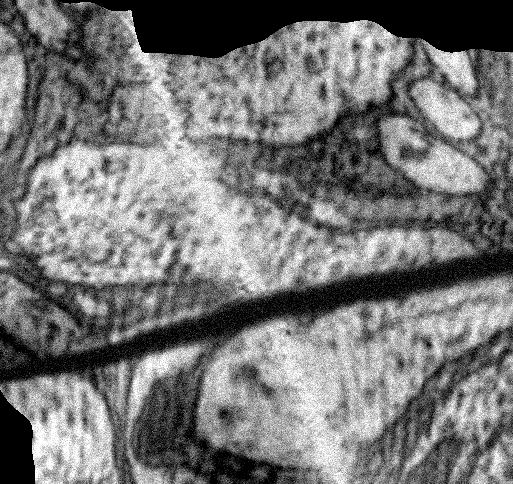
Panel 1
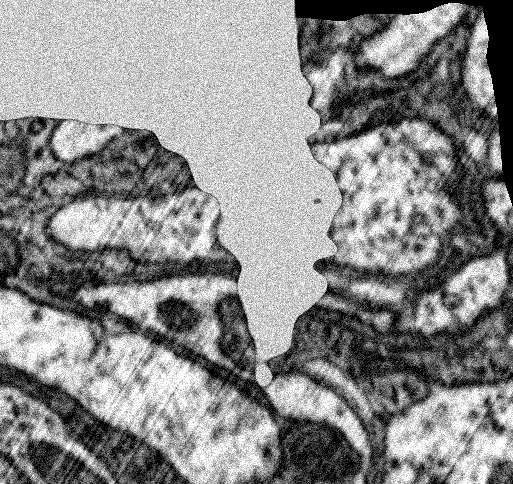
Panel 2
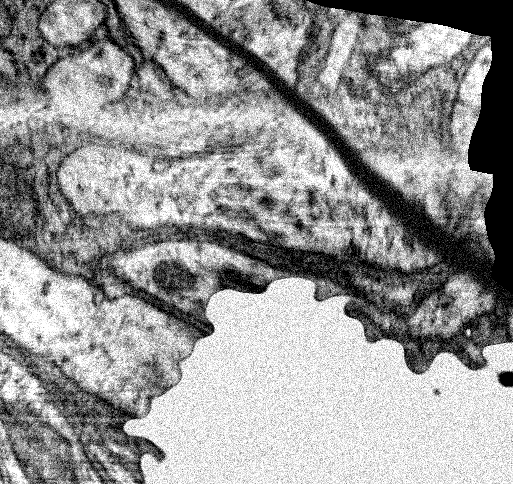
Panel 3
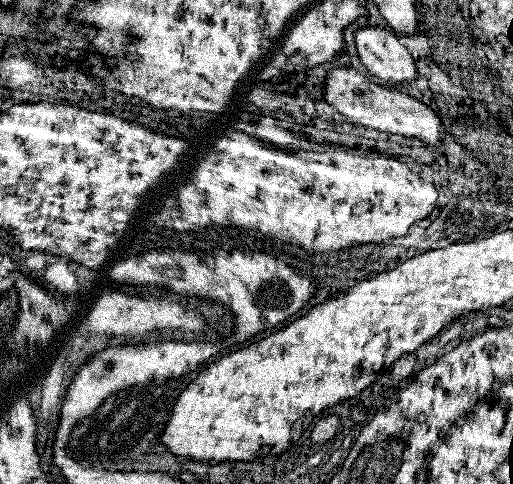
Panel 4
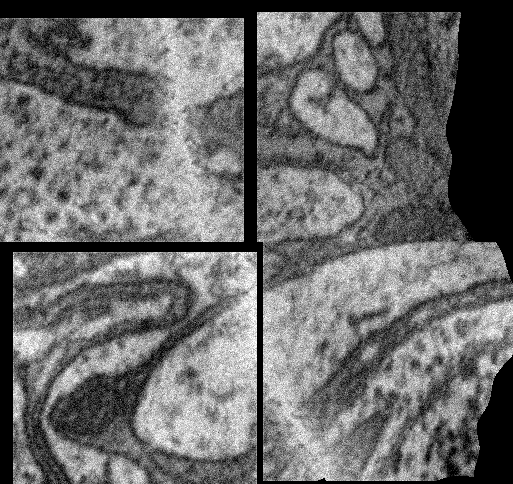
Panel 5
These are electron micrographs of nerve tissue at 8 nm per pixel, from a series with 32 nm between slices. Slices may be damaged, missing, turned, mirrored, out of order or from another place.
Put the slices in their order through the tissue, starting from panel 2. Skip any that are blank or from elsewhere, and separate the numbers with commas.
2, 3, 1, 5, 4

